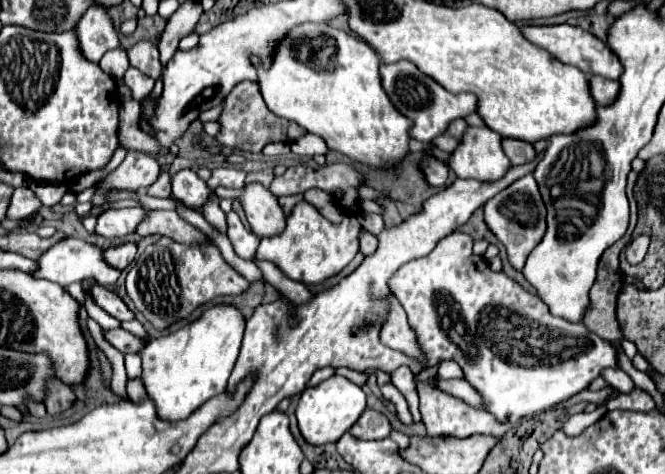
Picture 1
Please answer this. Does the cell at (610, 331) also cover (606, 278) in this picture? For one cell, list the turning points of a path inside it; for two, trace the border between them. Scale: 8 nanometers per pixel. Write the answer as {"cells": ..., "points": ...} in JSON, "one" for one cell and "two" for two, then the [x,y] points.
{"cells":"one","points":[[605,305]]}

